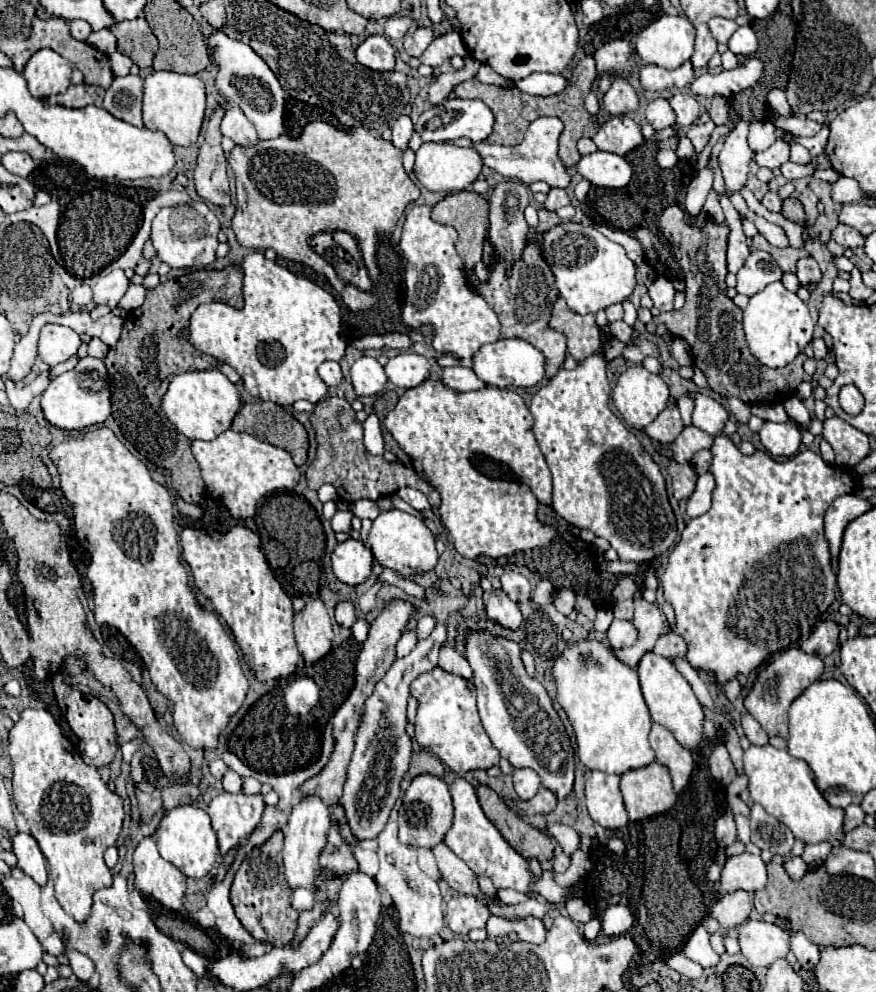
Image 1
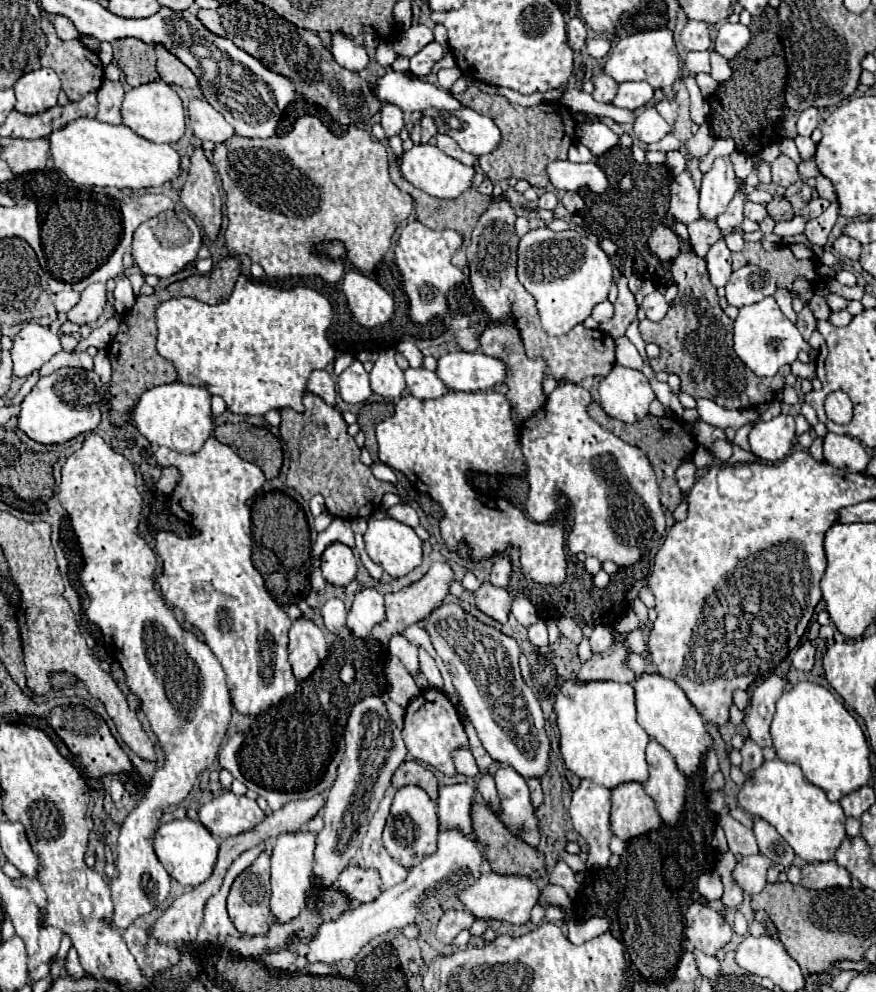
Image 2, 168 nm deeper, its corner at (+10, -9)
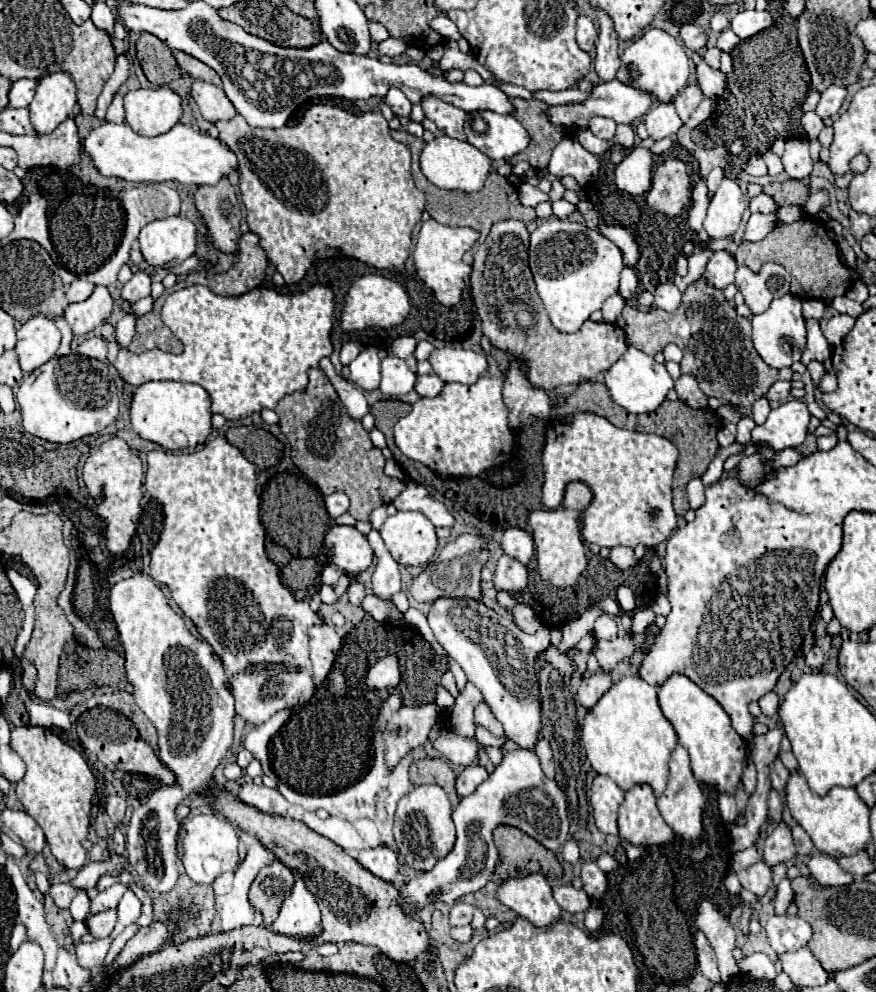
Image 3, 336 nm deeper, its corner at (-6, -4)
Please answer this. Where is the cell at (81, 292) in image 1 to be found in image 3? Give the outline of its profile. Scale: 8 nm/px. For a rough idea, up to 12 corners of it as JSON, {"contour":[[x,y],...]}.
{"contour":[[85,275],[77,276],[68,287],[70,303],[86,301],[94,291]]}

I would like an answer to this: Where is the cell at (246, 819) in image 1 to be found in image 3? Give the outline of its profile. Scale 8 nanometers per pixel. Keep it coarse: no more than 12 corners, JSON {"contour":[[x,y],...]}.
{"contour":[[246,781],[238,799],[268,815],[286,815],[288,801],[276,789]]}

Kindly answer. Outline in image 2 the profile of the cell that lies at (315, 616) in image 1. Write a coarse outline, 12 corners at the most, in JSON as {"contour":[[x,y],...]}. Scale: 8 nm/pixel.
{"contour":[[298,618],[290,628],[290,664],[298,682],[326,656],[322,630]]}

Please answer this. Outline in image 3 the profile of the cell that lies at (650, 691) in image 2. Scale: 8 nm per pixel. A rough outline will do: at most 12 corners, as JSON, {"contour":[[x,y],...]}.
{"contour":[[670,675],[658,705],[694,777],[734,793],[746,743],[722,705]]}

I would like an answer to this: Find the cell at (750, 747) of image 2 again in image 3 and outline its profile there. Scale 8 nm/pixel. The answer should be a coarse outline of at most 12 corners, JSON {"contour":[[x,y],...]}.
{"contour":[[776,757],[770,765],[772,789],[782,793],[788,769]]}

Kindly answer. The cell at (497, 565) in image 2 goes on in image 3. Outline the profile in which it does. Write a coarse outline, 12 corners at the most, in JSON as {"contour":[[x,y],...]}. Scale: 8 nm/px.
{"contour":[[504,531],[502,549],[528,565],[534,541],[526,531]]}

